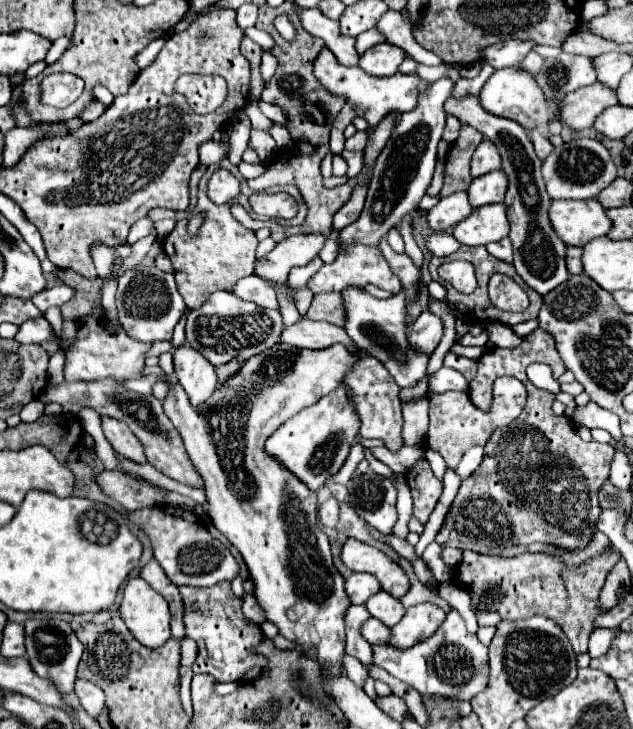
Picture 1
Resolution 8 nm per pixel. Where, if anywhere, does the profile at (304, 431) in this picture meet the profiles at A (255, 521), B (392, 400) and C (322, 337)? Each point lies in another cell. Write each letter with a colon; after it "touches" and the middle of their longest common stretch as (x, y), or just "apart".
A: touches (282, 424)
B: touches (359, 418)
C: apart

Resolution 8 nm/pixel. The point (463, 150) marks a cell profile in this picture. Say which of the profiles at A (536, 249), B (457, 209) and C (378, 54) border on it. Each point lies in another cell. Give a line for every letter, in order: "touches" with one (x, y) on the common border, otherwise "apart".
A: touches (475, 128)
B: touches (454, 192)
C: apart

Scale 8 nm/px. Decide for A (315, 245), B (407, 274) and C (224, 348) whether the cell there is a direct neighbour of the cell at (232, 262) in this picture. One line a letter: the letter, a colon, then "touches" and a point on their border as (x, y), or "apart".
A: touches (254, 265)
B: apart
C: touches (210, 296)

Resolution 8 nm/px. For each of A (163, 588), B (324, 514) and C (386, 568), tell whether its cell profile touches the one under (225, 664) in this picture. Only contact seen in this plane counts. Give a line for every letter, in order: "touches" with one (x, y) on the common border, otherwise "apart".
A: touches (183, 611)
B: apart
C: apart

